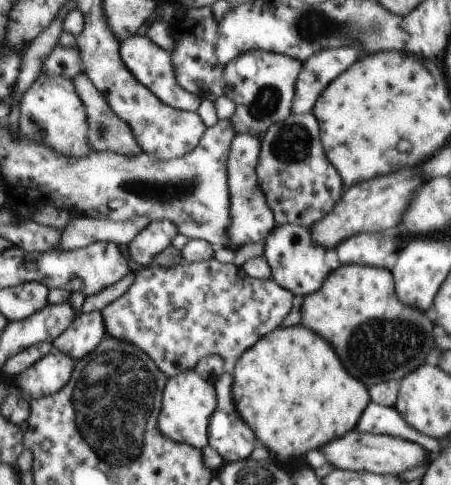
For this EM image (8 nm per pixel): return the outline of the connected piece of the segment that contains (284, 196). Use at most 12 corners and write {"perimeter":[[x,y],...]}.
{"perimeter":[[312,113],[261,138],[256,174],[276,224],[307,229],[345,186]]}

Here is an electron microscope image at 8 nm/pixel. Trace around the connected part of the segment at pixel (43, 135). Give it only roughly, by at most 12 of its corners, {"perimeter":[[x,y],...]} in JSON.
{"perimeter":[[41,75],[22,94],[20,132],[56,154],[88,156],[74,83]]}

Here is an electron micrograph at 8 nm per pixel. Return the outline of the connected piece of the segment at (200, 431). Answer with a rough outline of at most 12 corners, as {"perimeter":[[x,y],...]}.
{"perimeter":[[195,370],[170,377],[158,430],[202,450],[216,389]]}

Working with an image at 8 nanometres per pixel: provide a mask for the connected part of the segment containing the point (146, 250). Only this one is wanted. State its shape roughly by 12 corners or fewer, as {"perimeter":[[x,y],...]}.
{"perimeter":[[150,224],[127,244],[130,259],[148,267],[172,245],[177,226]]}

